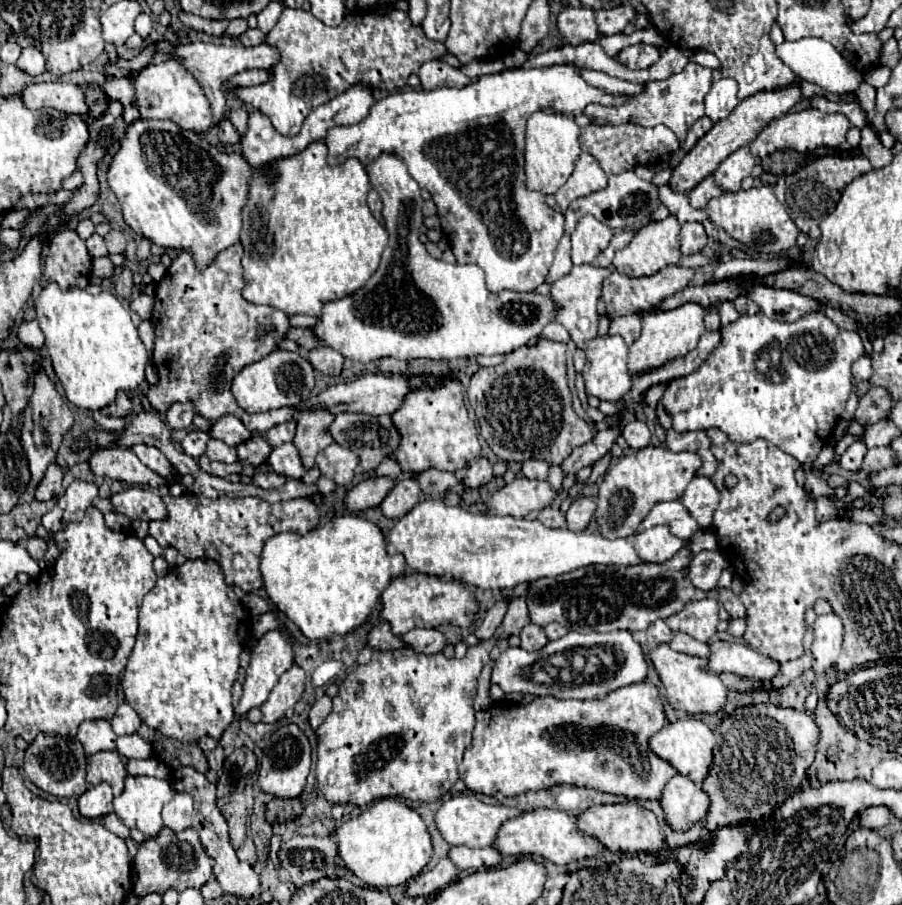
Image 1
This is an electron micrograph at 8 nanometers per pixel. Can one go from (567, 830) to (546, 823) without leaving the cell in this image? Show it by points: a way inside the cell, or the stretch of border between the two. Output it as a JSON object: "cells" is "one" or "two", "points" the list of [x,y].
{"cells":"one","points":[[558,823]]}

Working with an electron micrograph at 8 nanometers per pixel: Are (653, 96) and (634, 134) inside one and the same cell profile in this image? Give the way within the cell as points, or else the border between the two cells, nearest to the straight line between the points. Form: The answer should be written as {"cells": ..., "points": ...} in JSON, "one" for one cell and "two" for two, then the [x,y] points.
{"cells":"two","points":[[594,123],[600,125],[623,125],[624,123],[632,122],[644,127],[666,125],[678,136],[681,142]]}

